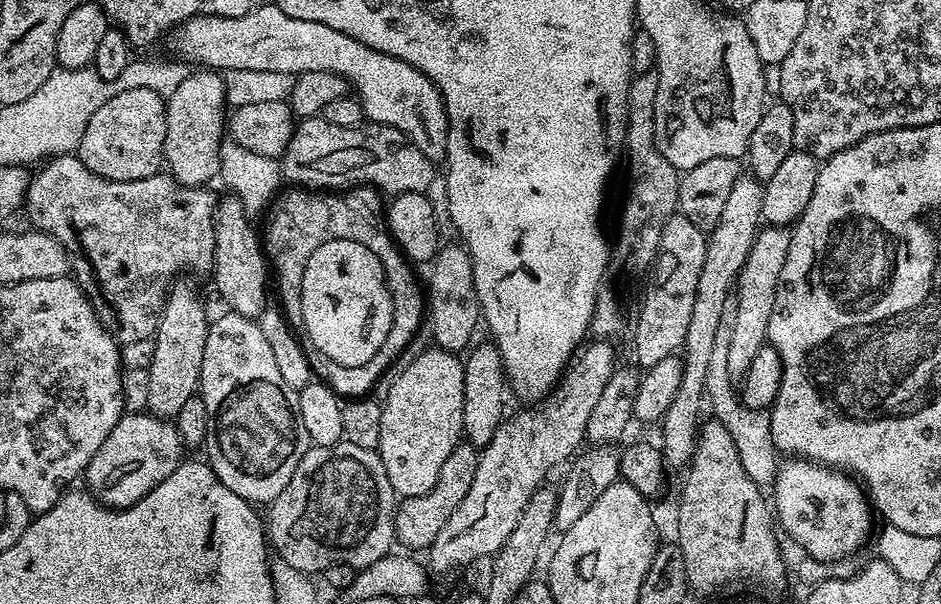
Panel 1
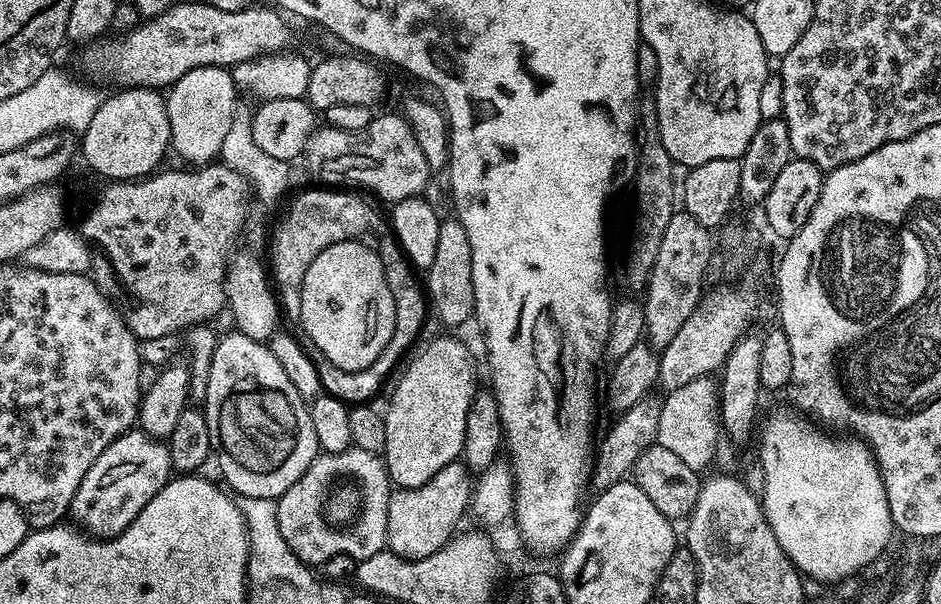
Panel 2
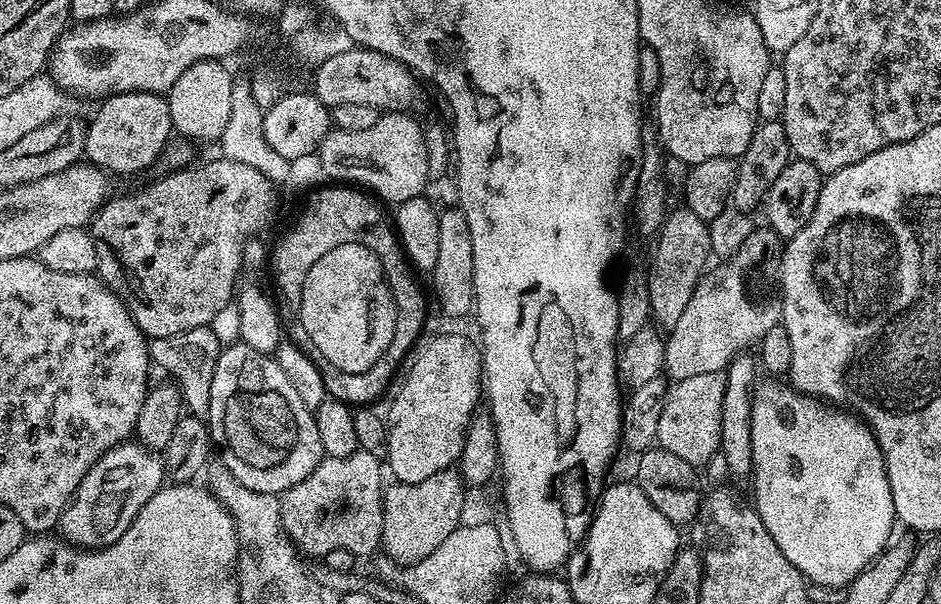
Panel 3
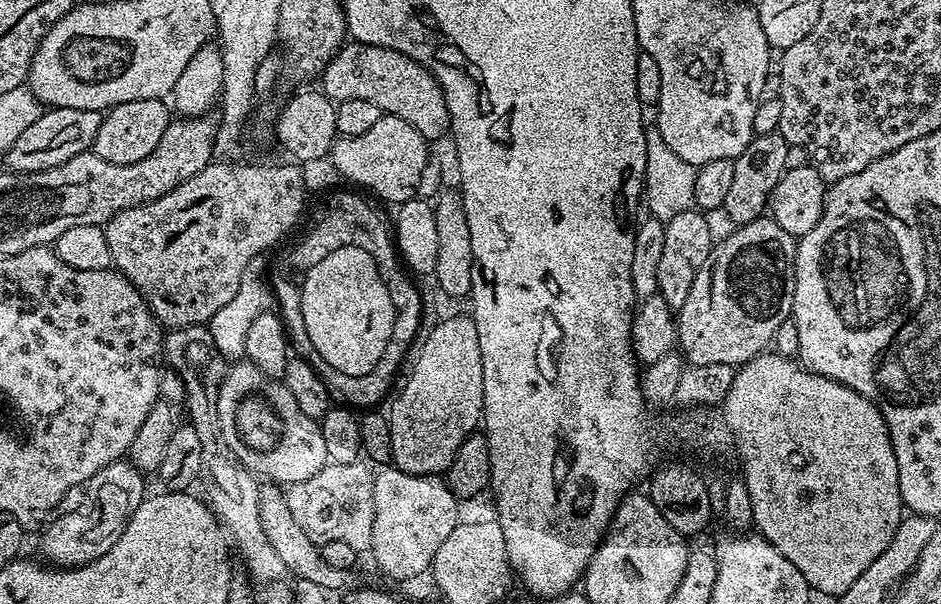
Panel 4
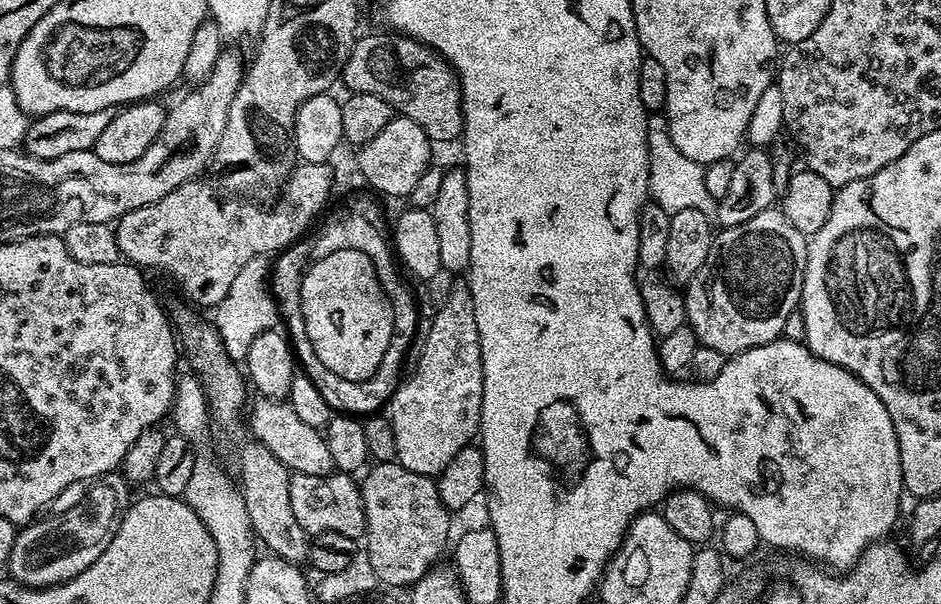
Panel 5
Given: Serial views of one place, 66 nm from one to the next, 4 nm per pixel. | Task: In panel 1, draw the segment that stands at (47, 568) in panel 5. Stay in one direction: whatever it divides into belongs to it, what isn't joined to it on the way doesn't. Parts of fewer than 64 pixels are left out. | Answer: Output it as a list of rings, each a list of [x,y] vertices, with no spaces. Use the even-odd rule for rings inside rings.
[[[129,411],[110,430],[110,438],[102,442],[98,454],[88,464],[87,487],[105,508],[129,508],[147,492],[154,490],[182,463],[182,445],[175,423],[163,416],[154,416],[147,411]]]

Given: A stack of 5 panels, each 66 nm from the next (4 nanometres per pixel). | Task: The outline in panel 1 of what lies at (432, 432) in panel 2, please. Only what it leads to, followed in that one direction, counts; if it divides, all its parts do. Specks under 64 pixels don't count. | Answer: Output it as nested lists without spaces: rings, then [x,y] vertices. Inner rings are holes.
[[[435,346],[425,350],[419,354],[406,370],[402,370],[395,377],[395,380],[389,386],[389,393],[382,400],[382,438],[380,439],[379,454],[382,466],[386,466],[386,478],[390,478],[390,486],[396,491],[397,497],[417,496],[418,494],[426,494],[426,490],[430,490],[438,482],[440,471],[442,470],[442,462],[446,462],[446,458],[450,458],[450,454],[455,450],[457,444],[461,443],[464,435],[464,423],[462,422],[462,402],[464,401],[464,362],[457,353],[448,352],[444,348]]]

